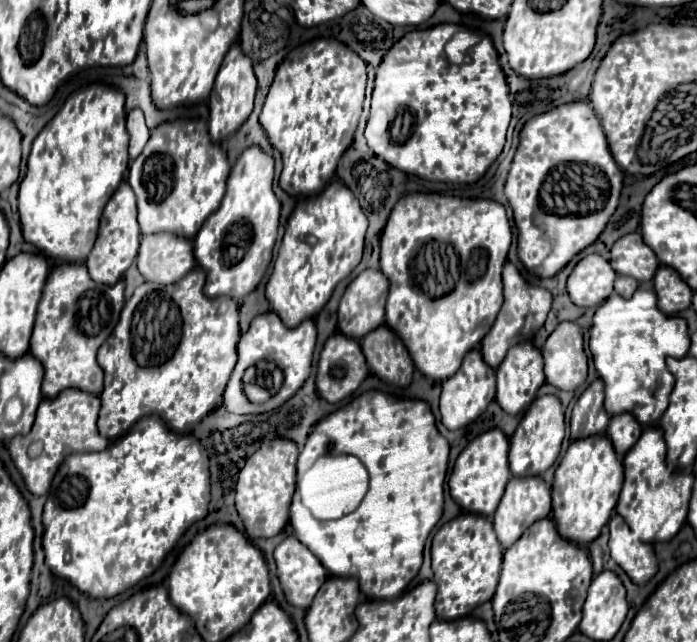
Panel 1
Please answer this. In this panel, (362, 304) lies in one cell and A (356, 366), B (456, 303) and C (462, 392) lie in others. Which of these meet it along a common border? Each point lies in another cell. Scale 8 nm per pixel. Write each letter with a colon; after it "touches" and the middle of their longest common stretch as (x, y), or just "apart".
A: touches (347, 335)
B: touches (388, 293)
C: apart

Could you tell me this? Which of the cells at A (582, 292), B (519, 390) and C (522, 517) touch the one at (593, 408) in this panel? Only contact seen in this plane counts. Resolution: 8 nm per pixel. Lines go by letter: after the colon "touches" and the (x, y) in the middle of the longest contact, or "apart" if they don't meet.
A: apart
B: apart
C: apart

